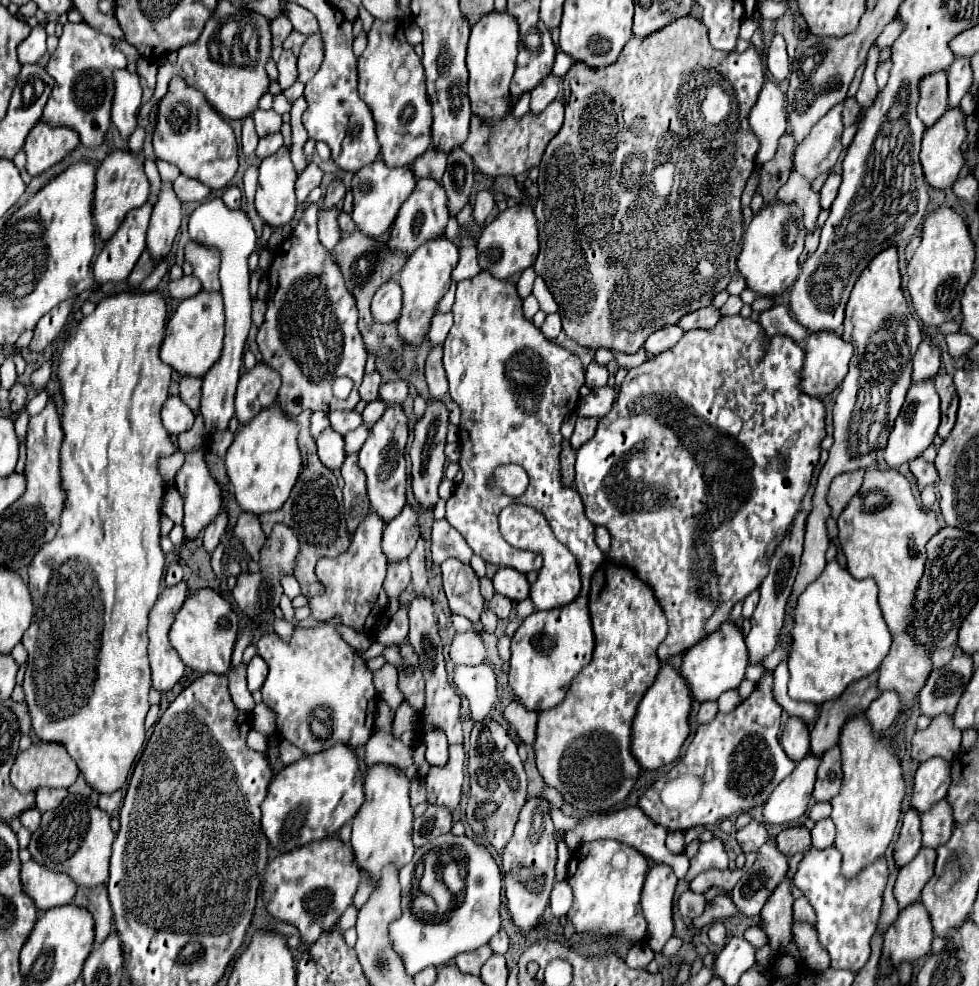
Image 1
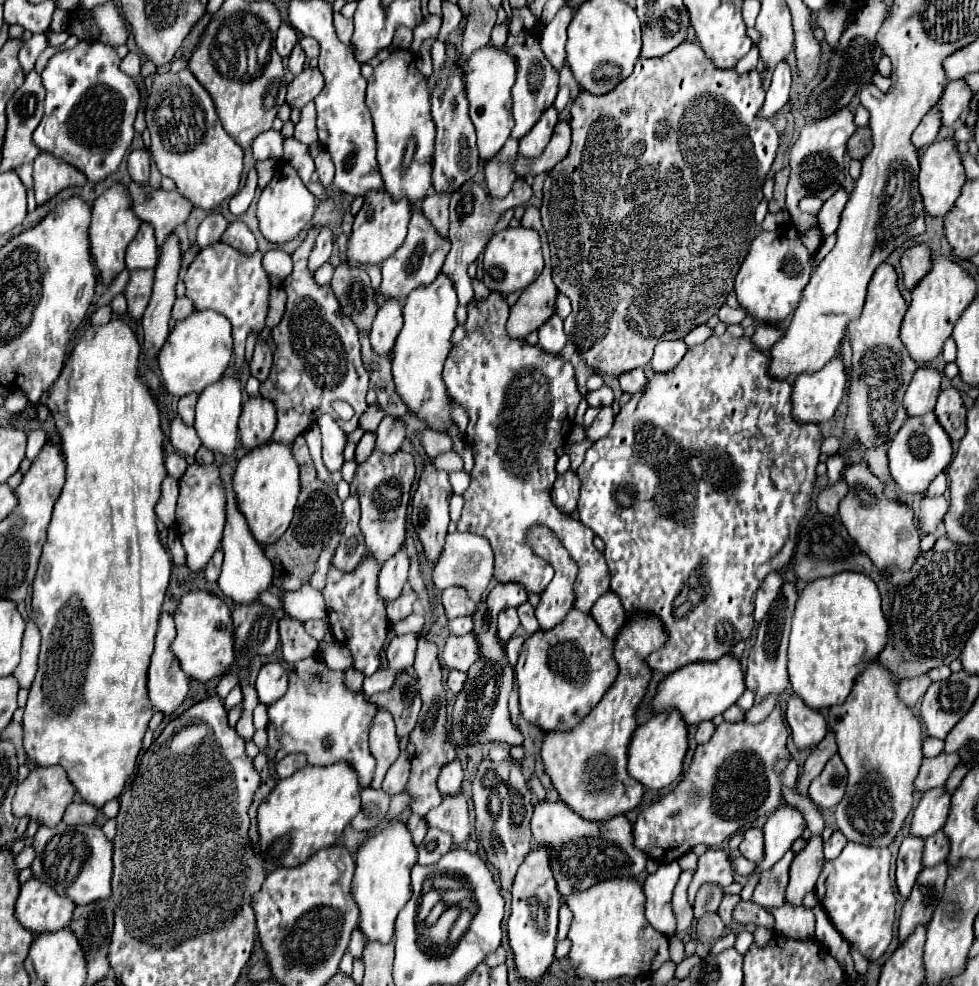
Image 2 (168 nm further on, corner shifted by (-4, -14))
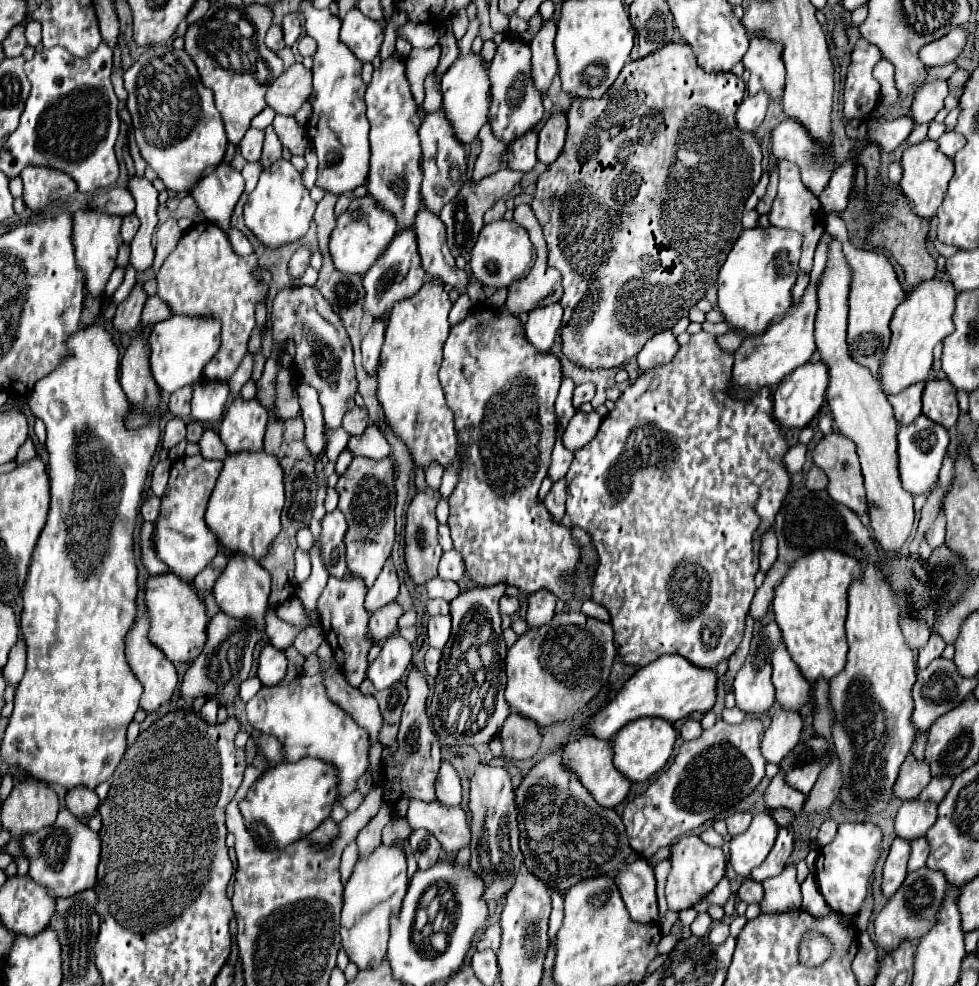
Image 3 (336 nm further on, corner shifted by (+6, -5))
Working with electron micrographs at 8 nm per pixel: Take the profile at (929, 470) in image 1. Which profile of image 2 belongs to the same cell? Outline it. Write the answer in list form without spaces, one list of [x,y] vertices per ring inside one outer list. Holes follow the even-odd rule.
[[[921,495],[921,507],[919,507],[919,527],[925,533],[933,533],[937,523],[943,521],[943,515],[947,513],[949,503],[945,497],[929,497]]]

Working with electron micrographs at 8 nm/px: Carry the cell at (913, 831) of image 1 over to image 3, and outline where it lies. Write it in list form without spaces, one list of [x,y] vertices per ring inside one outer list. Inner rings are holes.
[[[895,838],[883,866],[881,890],[887,898],[891,898],[897,892],[897,888],[903,884],[907,876],[907,860],[909,860],[909,842],[901,842],[899,838]]]

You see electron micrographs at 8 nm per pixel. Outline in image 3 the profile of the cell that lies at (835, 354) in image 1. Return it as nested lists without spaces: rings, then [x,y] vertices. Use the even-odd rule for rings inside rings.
[[[815,360],[799,366],[789,378],[783,378],[783,382],[775,388],[773,392],[773,418],[783,430],[793,430],[793,428],[805,428],[815,414],[819,412],[823,400],[825,400],[825,390],[829,384],[829,370],[825,362]]]

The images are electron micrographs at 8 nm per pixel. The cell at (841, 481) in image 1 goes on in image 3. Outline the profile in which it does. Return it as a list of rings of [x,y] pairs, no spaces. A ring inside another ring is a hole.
[[[813,466],[807,472],[807,488],[809,490],[823,490],[823,488],[827,488],[827,476],[825,476],[825,472],[819,466]]]

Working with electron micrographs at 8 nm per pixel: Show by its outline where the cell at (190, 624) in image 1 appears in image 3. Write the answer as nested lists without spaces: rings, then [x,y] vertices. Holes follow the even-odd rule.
[[[173,572],[149,576],[145,584],[145,606],[151,622],[149,642],[155,644],[173,664],[193,662],[193,658],[201,654],[201,646],[205,646],[207,630],[207,610],[197,592],[187,582],[173,576]]]

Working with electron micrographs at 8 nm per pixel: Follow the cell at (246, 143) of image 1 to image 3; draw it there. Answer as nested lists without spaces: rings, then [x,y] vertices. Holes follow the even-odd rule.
[[[222,163],[214,172],[202,177],[191,190],[197,206],[205,212],[209,222],[217,222],[223,230],[229,230],[233,208],[243,194],[244,179],[232,165]]]

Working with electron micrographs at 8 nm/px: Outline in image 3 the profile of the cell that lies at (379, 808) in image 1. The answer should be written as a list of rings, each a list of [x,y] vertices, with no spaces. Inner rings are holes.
[[[379,846],[365,862],[357,862],[345,886],[343,912],[341,912],[341,944],[349,960],[359,970],[375,968],[383,962],[389,940],[389,920],[399,914],[401,902],[407,894],[407,862],[397,846]]]

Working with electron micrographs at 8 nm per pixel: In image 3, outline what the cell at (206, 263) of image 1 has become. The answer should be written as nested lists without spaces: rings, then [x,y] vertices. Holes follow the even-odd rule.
[[[213,222],[193,224],[177,242],[175,250],[167,256],[157,274],[157,296],[165,298],[171,314],[183,316],[211,316],[221,322],[221,346],[203,370],[203,380],[227,382],[239,368],[247,354],[247,342],[257,328],[255,306],[269,294],[267,284],[257,284],[253,278],[257,256],[237,256],[227,240],[227,234]]]

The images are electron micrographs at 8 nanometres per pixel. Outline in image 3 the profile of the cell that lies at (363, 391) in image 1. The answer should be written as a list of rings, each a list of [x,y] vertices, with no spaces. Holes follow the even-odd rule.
[[[353,408],[353,410],[349,410],[345,414],[345,418],[343,418],[343,428],[351,436],[361,434],[367,428],[367,410],[365,408]]]

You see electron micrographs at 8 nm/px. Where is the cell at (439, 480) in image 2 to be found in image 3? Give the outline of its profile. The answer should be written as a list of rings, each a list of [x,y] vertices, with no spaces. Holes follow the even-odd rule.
[[[429,488],[427,492],[417,492],[413,498],[409,510],[407,510],[407,526],[405,526],[405,564],[407,574],[413,580],[413,584],[421,586],[429,580],[437,578],[437,564],[441,558],[441,546],[437,542],[437,518],[435,518],[435,506],[441,500],[441,494]]]

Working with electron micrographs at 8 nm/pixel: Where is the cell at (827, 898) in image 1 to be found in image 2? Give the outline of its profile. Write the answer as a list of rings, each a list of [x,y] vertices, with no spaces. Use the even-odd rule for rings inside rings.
[[[847,843],[845,851],[833,861],[825,861],[815,885],[815,895],[827,911],[833,927],[843,935],[851,949],[859,951],[869,963],[877,961],[893,937],[895,895],[889,881],[889,849]]]

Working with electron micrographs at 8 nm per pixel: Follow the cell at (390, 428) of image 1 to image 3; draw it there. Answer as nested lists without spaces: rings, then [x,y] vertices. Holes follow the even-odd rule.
[[[355,456],[347,472],[339,478],[335,490],[339,494],[339,510],[345,514],[347,532],[347,570],[349,574],[361,578],[367,588],[371,588],[383,570],[385,560],[391,556],[395,544],[395,470],[389,458],[371,460]]]

